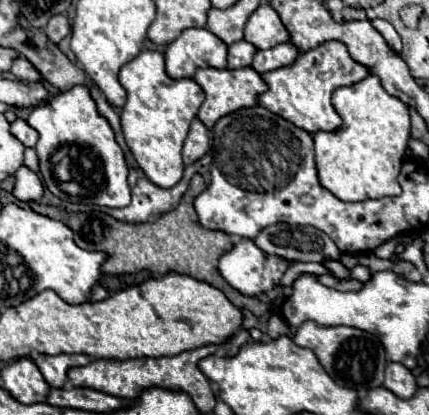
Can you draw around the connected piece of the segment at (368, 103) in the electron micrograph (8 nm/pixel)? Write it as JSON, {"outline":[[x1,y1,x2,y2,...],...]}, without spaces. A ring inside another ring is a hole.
{"outline":[[367,76,365,80,345,86,333,92,333,106,337,114,343,118,341,128,335,132,317,132,313,134,315,140,315,162,317,162,317,174,323,188,327,188,331,194,335,194,343,202,357,202,367,198,385,198,385,196,399,196,401,186,397,182,401,160,407,150,409,142,409,108,399,98,387,94,379,82,377,76]]}

